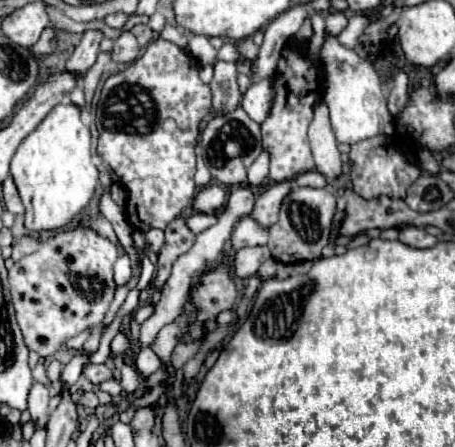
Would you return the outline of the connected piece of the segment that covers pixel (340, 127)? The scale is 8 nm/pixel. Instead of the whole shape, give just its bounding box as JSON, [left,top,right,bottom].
[322,37,392,143]

